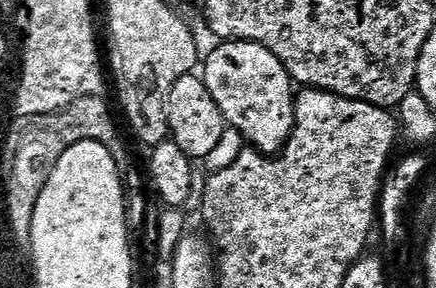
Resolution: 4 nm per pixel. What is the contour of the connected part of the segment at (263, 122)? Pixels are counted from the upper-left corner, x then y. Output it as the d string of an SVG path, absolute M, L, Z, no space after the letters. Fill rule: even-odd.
M232 40L215 47L219 48L213 49L208 56L206 53L201 79L209 94L213 94L213 102L217 102L224 121L239 130L254 151L264 154L282 152L295 131L297 95L285 66L272 52L247 40Z

